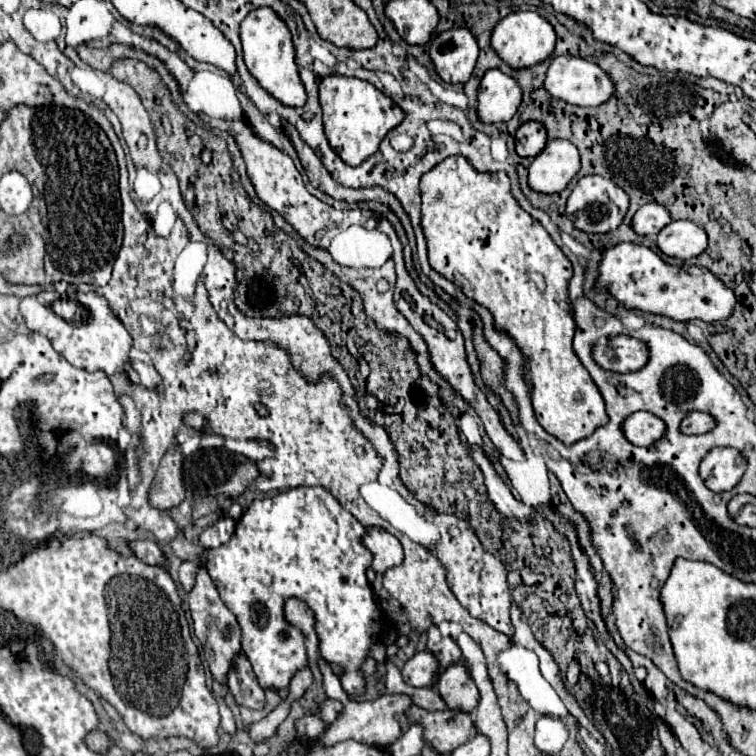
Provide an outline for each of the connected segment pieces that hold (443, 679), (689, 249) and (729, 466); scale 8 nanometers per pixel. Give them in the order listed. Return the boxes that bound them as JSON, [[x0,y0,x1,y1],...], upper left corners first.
[[436,659,480,711],[658,221,708,259],[700,447,746,493]]

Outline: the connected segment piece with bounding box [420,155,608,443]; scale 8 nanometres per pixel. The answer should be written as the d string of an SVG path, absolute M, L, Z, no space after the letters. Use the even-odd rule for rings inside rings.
M458 155L444 159L434 169L424 173L420 179L420 191L422 229L428 243L430 265L454 281L470 299L488 307L494 315L496 329L514 337L526 357L526 377L532 381L532 405L538 423L564 443L584 439L598 427L606 425L608 413L604 399L572 349L572 337L576 331L574 311L568 297L572 263L552 241L548 231L518 205L510 189L510 177L504 171L476 171L468 159Z

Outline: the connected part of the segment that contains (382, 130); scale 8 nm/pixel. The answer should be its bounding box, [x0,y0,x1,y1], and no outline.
[320,75,406,165]

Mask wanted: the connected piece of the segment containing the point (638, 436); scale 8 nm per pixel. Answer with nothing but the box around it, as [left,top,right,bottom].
[622,411,666,447]

